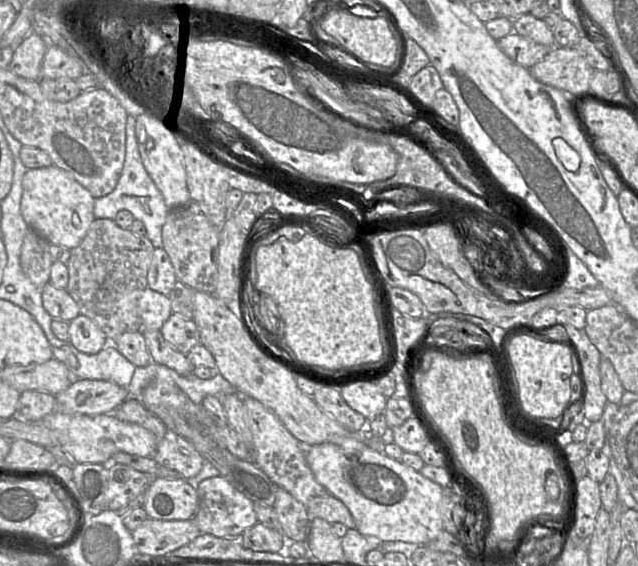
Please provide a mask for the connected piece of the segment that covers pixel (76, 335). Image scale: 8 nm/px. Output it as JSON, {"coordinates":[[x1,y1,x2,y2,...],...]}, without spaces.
{"coordinates":[[79,314,70,322,68,329,71,344,86,354,96,354,107,345,107,337,89,317]]}

